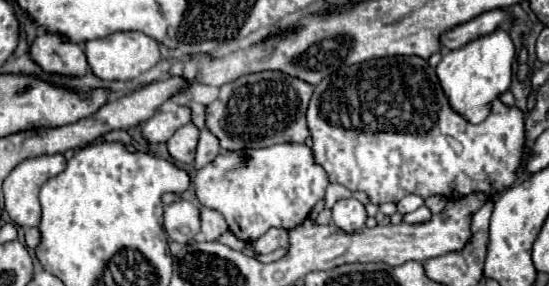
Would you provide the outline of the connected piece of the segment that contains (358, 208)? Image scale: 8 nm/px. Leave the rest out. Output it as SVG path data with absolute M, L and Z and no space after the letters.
M345 198L339 200L333 206L333 224L345 232L353 232L365 226L367 220L367 212L363 208L363 204L355 198Z

